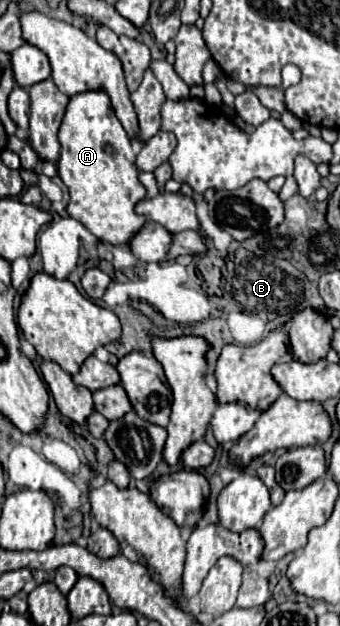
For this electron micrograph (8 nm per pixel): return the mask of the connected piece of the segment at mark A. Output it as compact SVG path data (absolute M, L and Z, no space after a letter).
M87 90L69 96L59 128L59 142L61 156L57 160L57 174L69 188L67 214L79 220L101 242L127 244L145 224L145 218L135 214L135 204L145 198L145 186L139 182L131 140L113 114L105 90Z

